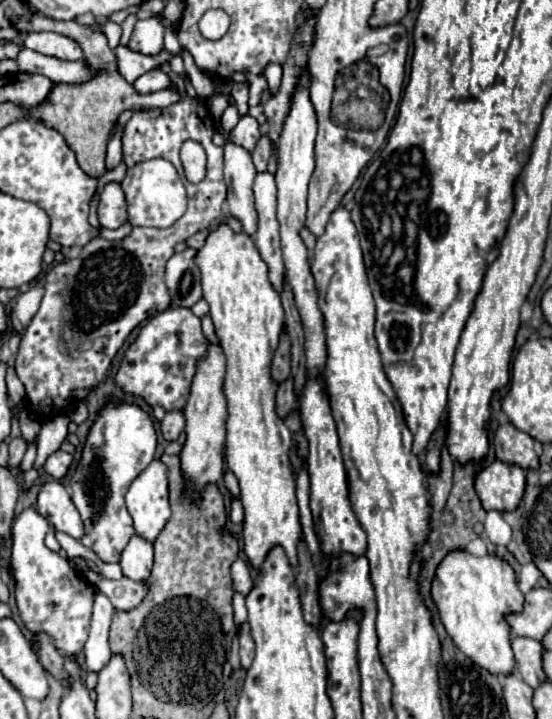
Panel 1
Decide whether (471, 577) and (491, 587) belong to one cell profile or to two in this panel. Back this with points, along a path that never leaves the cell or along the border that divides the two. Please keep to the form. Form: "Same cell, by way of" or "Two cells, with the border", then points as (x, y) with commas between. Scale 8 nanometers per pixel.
Same cell, by way of (479, 586)

